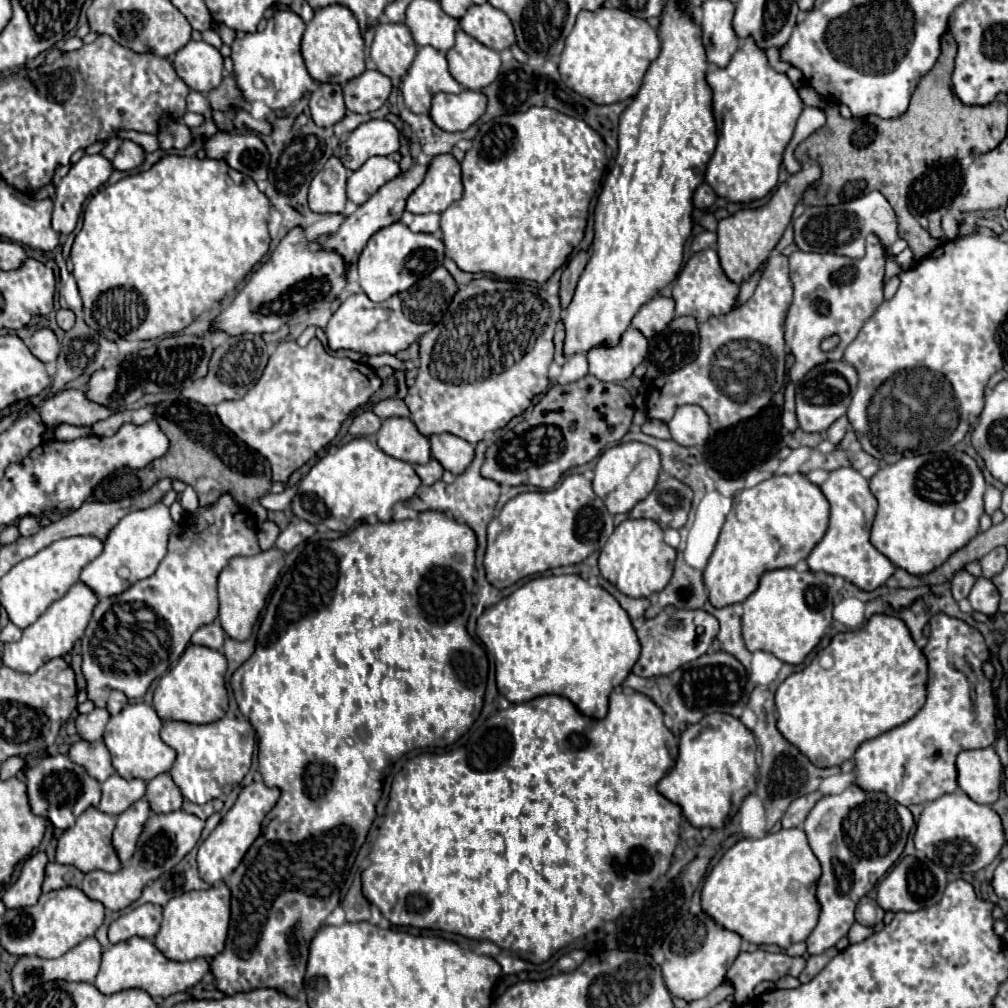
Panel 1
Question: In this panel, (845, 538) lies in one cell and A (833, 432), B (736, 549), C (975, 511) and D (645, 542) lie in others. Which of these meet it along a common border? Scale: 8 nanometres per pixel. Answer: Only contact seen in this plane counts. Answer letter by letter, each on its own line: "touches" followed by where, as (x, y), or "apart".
A: apart
B: touches (828, 519)
C: touches (871, 526)
D: apart

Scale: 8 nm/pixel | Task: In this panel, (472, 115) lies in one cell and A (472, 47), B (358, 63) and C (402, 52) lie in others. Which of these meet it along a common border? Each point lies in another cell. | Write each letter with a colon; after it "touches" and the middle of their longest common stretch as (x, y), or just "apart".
A: touches (472, 89)
B: apart
C: apart

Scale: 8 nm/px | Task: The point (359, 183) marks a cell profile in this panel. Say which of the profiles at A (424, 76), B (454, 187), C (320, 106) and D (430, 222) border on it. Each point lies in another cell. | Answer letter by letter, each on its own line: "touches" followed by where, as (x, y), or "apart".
A: apart
B: apart
C: apart
D: apart

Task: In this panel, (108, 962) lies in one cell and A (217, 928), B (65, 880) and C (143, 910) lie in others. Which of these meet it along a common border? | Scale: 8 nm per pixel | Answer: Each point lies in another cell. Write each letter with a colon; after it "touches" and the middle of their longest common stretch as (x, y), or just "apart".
A: touches (172, 959)
B: apart
C: touches (131, 938)

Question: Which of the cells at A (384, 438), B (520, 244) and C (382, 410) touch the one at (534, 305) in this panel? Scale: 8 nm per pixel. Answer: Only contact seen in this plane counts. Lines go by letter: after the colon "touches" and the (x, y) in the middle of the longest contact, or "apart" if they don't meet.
A: touches (417, 428)
B: touches (510, 279)
C: touches (407, 407)

